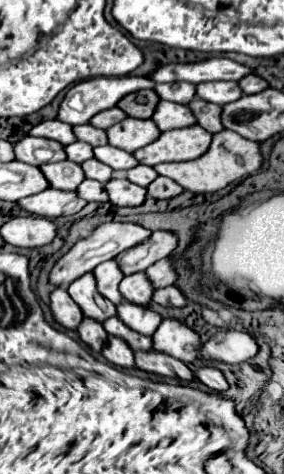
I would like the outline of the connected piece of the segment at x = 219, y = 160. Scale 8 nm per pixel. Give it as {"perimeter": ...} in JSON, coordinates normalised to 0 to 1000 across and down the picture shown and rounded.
{"perimeter":[[[782,272],[782,276],[746,285],[739,319],[725,319],[725,327],[711,327],[697,335],[676,335],[676,340],[563,344],[542,357],[577,373],[613,378],[627,390],[641,390],[662,403],[754,407],[754,403],[775,403],[824,382],[852,382],[852,378],[880,373],[887,365],[901,365],[915,357],[915,348],[923,348],[923,327],[915,327],[908,302],[894,302],[894,297],[824,281],[810,272]]]}

